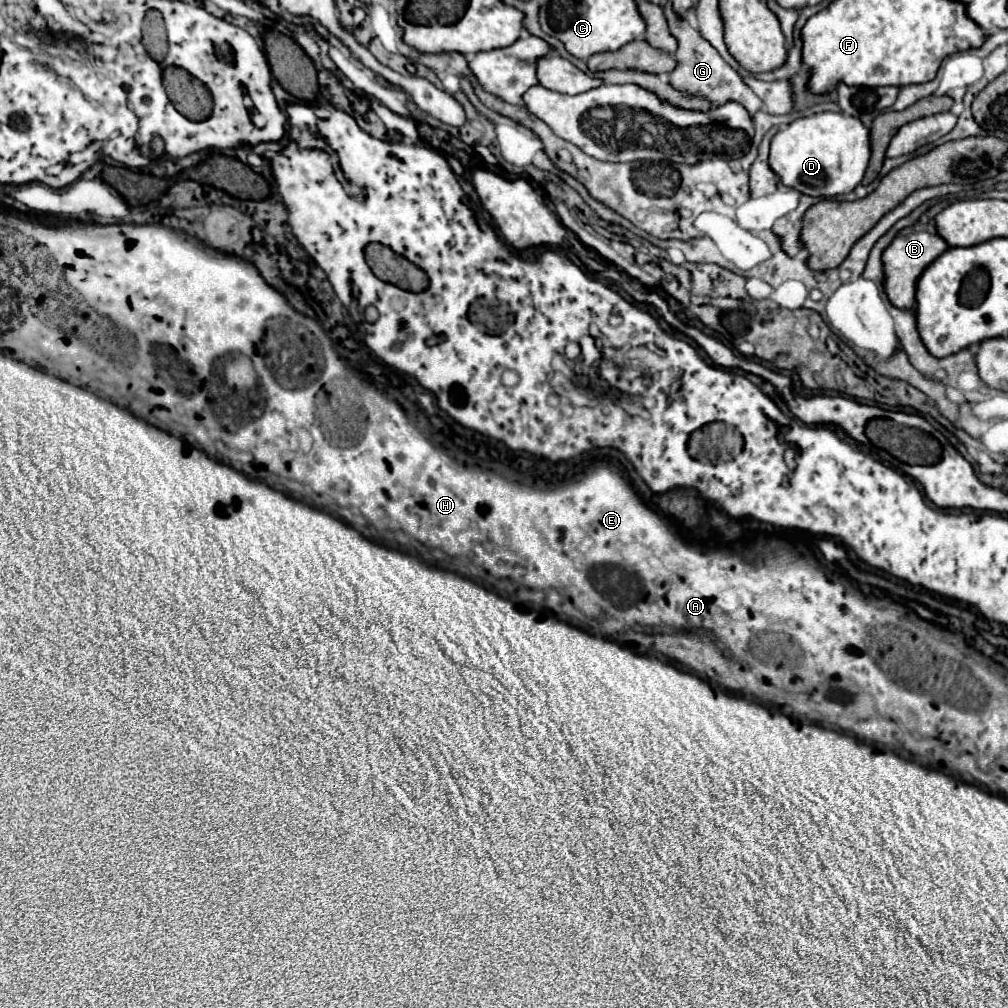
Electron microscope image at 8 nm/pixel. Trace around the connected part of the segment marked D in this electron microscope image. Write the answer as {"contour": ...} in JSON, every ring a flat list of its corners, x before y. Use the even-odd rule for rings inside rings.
{"contour":[[821,111,795,119,771,141,769,165,777,177,811,197,835,197,851,193,863,179,871,159,871,131,859,117]]}

